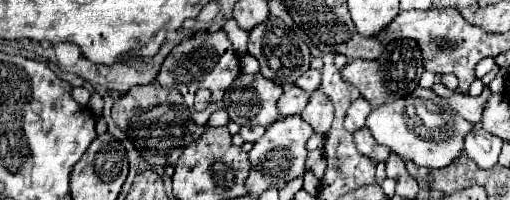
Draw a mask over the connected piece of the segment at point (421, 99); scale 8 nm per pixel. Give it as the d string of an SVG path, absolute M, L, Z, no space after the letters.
M423 87L391 105L377 107L369 115L367 127L379 145L389 147L403 161L413 161L415 165L429 169L451 165L451 161L455 161L463 151L463 137L473 129L473 125L449 109L447 101L443 101L433 89Z

